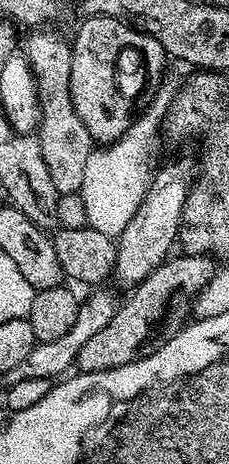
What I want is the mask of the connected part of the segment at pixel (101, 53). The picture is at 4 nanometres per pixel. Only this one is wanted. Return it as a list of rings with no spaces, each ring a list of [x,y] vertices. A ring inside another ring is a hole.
[[[91,16],[82,19],[80,23],[81,29],[78,30],[77,37],[72,37],[71,40],[71,100],[79,118],[83,118],[83,126],[87,126],[91,138],[98,145],[108,146],[129,131],[129,125],[146,103],[145,96],[152,97],[162,87],[161,75],[165,72],[167,53],[155,38],[138,32],[130,24],[124,24],[115,18]]]

